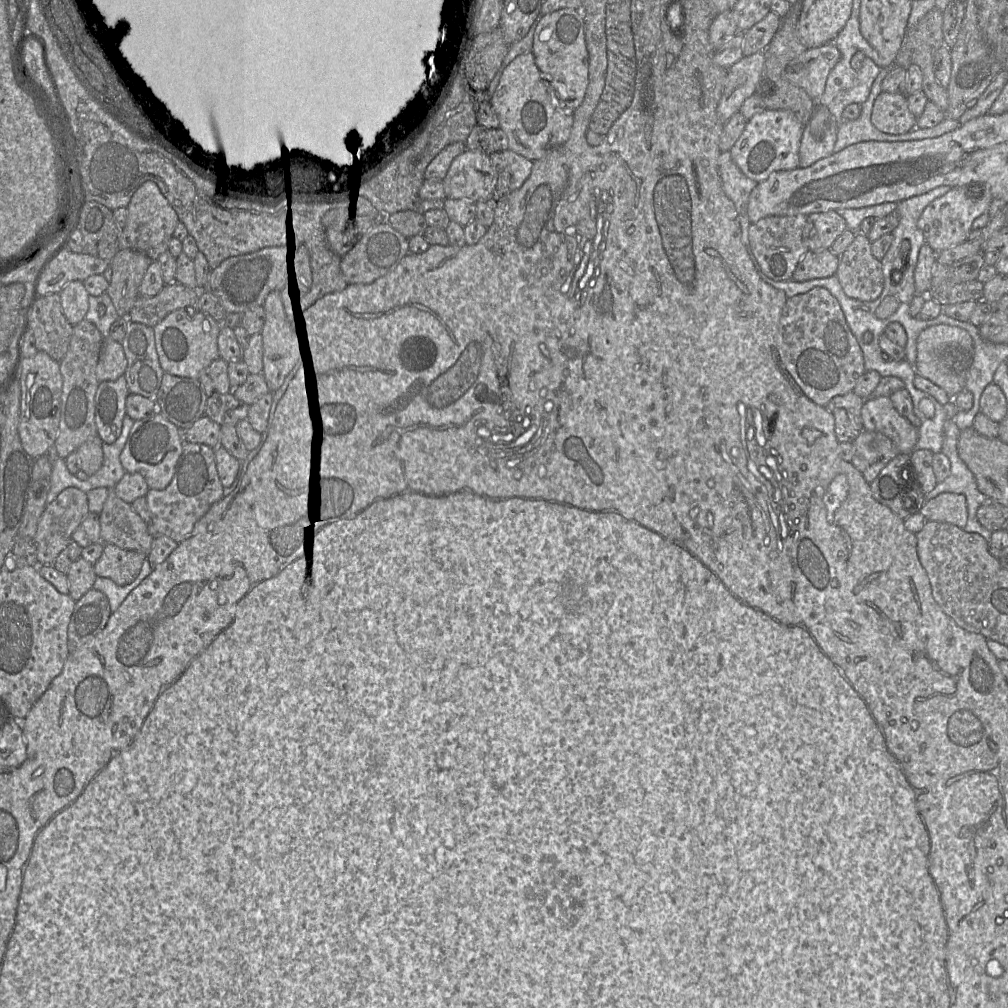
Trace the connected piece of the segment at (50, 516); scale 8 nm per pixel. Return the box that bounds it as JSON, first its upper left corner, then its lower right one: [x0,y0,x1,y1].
[36,488,89,564]

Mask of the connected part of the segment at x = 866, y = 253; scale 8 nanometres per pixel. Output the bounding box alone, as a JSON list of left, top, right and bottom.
[836,234,884,301]

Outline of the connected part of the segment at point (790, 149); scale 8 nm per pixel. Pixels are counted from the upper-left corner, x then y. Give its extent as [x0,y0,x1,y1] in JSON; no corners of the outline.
[730,109,804,182]

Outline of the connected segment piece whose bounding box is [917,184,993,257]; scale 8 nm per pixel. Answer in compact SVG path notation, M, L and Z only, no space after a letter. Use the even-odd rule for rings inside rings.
M978 184L981 193L971 193L967 187L952 187L944 195L930 202L918 219L917 226L923 232L926 243L938 254L968 240L974 220L986 212L993 200L990 191Z

